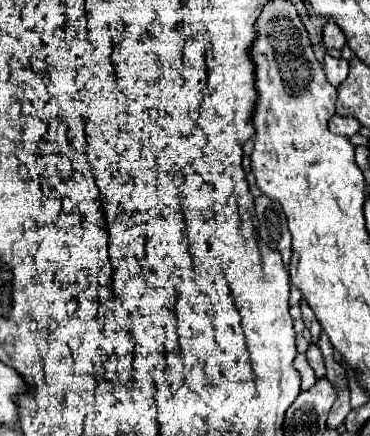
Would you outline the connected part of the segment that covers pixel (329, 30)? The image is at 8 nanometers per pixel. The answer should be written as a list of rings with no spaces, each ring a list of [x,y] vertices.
[[[328,20],[328,24],[324,26],[324,44],[326,48],[336,48],[342,50],[342,46],[346,44],[346,36],[340,28],[336,28],[336,24],[332,20]]]

